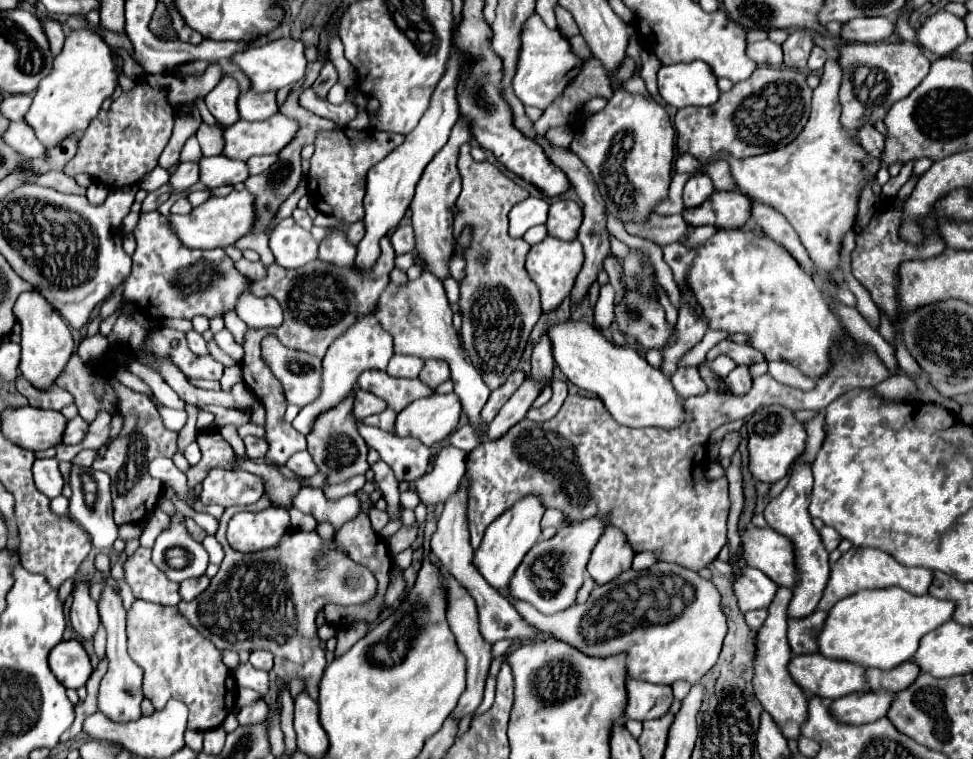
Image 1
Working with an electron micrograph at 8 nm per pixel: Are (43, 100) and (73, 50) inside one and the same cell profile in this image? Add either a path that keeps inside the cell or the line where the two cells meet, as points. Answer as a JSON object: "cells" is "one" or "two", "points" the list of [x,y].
{"cells":"one","points":[[52,102]]}

